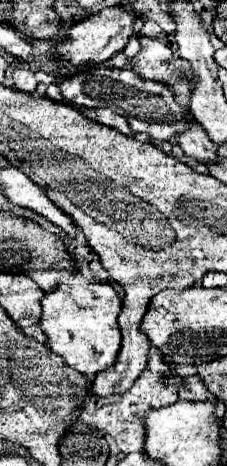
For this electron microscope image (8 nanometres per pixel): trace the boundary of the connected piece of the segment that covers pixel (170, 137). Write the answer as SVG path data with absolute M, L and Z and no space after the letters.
M98 67L74 69L74 75L70 79L64 79L60 83L60 89L62 89L64 99L70 101L72 105L108 107L114 113L122 115L128 121L130 129L134 129L134 133L146 133L156 143L174 141L176 133L180 135L186 129L190 129L190 123L186 123L190 115L184 113L176 97L168 97L168 85L150 81L150 87L148 87L148 79L140 77L138 73L130 69L114 69L114 71L106 71Z

